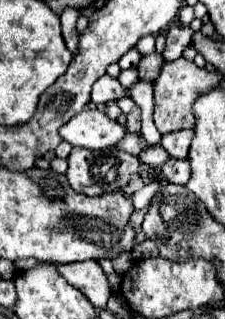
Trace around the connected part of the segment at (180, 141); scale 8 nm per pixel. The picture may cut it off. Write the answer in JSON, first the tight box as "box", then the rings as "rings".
{"box":[161,129,193,159],"rings":[[[185,129],[185,131],[175,131],[169,135],[161,137],[161,145],[167,149],[167,153],[175,159],[187,159],[187,151],[189,151],[189,143],[193,139],[193,129]]]}

